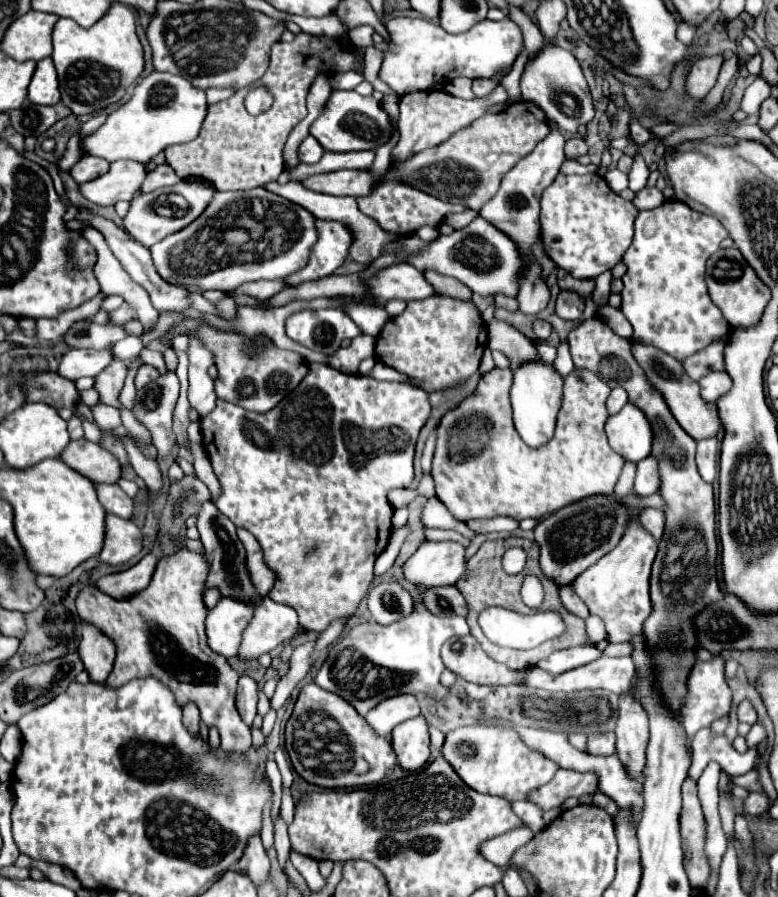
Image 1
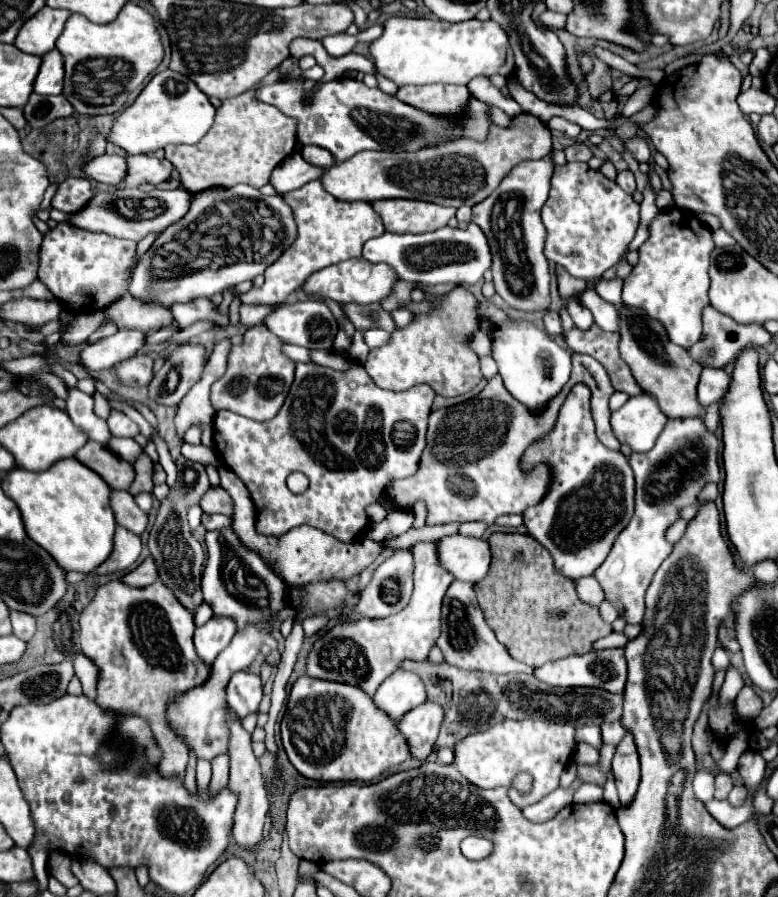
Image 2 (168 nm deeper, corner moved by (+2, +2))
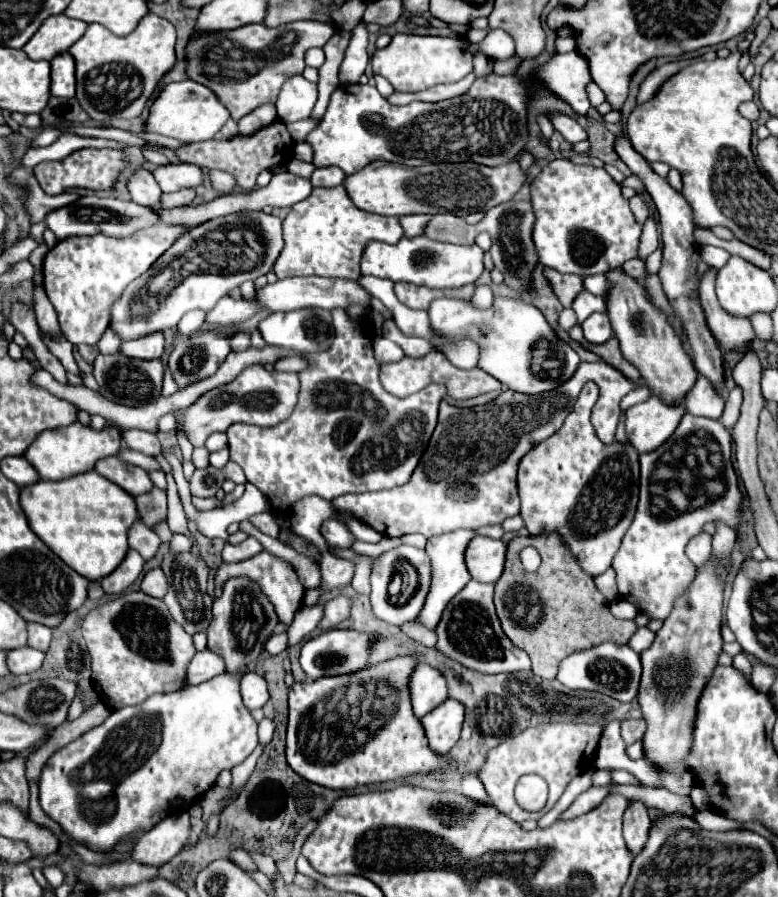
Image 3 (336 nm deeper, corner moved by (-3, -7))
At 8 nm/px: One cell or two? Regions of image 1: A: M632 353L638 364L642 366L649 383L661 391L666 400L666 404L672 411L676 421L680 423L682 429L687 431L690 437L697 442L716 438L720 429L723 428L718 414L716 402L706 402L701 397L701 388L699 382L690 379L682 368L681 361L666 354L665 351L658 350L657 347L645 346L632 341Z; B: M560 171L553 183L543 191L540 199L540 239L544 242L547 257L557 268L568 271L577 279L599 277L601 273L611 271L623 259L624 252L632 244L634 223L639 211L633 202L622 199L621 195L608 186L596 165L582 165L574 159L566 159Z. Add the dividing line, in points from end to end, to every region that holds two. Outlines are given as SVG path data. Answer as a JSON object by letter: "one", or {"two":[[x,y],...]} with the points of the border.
{"A":"one","B":{"two":[[560,172],[580,175],[598,174]]}}

